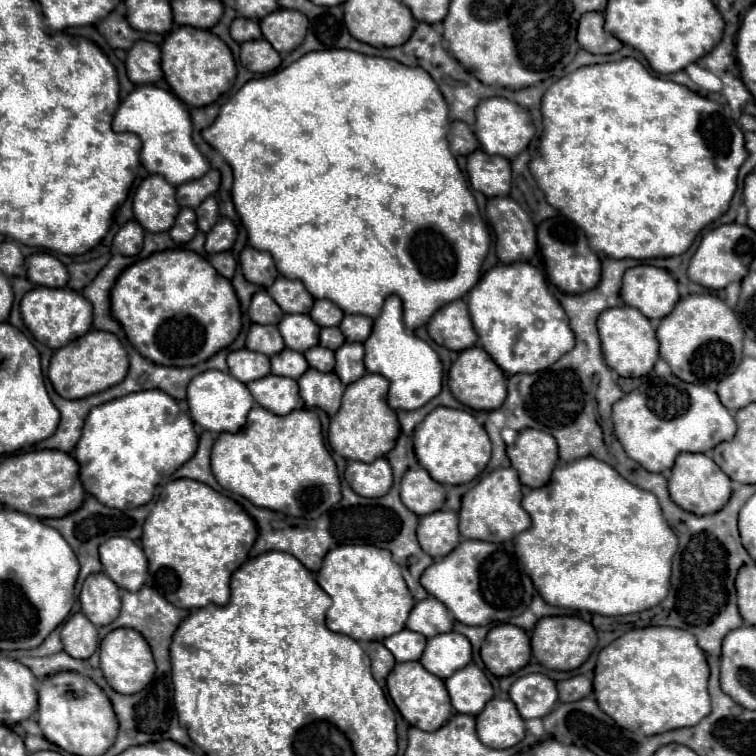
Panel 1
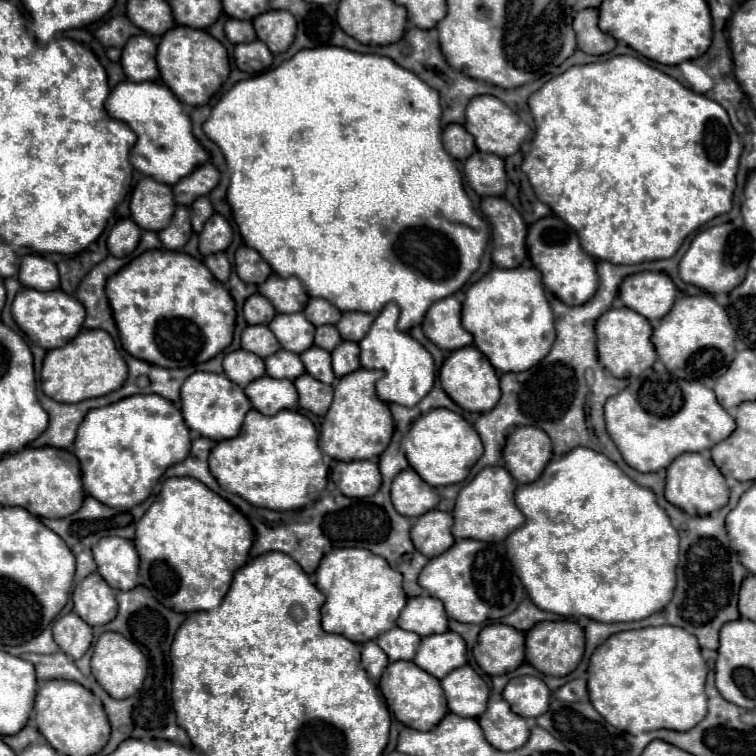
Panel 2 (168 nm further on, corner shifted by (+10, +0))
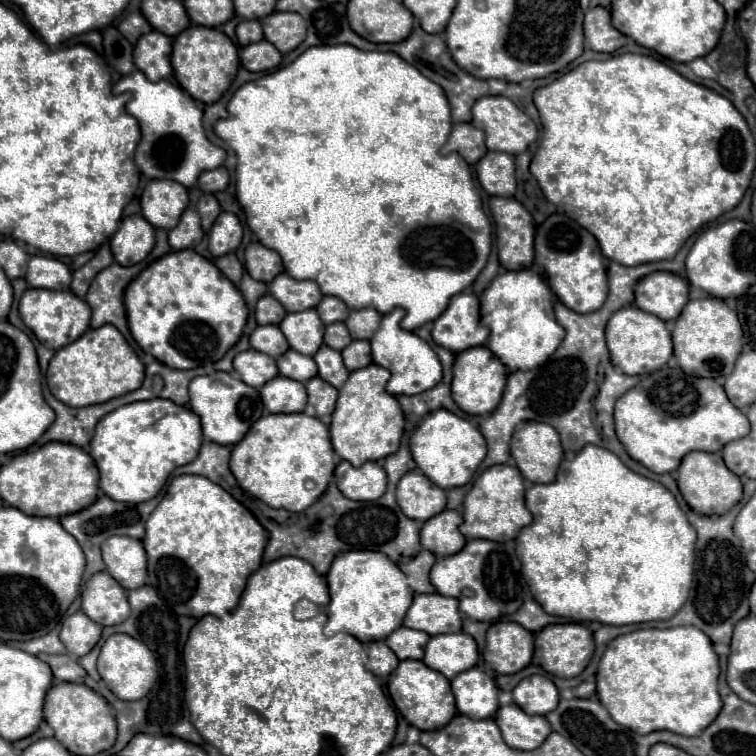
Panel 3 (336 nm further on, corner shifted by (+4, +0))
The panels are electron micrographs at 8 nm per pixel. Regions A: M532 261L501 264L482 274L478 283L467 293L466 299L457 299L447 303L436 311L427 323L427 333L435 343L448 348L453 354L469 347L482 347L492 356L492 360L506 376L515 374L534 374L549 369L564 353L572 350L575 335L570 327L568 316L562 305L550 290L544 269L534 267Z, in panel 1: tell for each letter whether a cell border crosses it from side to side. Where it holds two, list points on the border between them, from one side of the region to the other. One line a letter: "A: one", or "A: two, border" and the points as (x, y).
A: two, border (466, 299), (468, 314), (473, 329), (477, 334), (476, 342), (478, 344)

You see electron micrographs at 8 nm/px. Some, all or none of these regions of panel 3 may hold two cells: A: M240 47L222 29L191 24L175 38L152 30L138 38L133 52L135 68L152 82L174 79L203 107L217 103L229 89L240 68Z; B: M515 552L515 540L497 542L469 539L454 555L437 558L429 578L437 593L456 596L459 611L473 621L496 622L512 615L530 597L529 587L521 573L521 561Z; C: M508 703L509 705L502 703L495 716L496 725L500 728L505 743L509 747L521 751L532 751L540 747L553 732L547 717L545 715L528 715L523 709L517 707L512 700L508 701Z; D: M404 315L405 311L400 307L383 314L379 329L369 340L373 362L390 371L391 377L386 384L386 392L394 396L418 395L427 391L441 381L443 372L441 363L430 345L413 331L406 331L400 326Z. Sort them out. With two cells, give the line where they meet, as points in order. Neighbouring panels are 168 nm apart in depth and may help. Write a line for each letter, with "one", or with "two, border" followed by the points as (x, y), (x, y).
A: two, border (173, 38), (170, 55), (173, 76)
B: one
C: one
D: one

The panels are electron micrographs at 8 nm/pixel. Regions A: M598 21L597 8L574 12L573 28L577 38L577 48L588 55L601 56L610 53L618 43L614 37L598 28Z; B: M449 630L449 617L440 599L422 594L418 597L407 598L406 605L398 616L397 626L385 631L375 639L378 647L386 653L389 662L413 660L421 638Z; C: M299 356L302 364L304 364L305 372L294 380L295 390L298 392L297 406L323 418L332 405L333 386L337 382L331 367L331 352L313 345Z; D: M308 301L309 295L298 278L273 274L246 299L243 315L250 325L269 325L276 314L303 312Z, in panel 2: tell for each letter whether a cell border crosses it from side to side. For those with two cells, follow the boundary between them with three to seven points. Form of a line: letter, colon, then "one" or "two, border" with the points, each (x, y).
A: one
B: two, border (396, 626), (416, 633), (421, 637)
C: two, border (304, 372), (308, 372), (315, 378), (333, 385)
D: two, border (257, 292), (260, 292), (269, 301), (277, 313)

